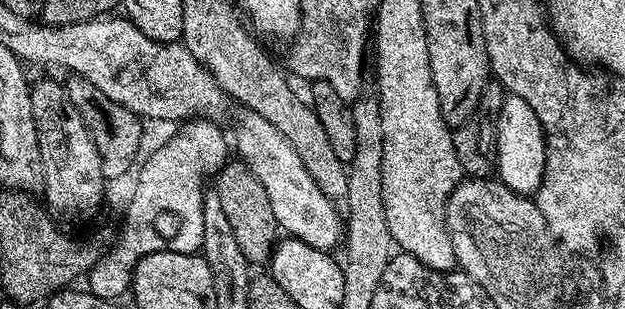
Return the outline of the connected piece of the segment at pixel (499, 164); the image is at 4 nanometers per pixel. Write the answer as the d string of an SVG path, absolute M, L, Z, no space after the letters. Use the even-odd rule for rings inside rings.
M503 95L496 125L496 176L506 187L519 194L537 193L546 169L546 131L536 118L536 110L519 96Z

